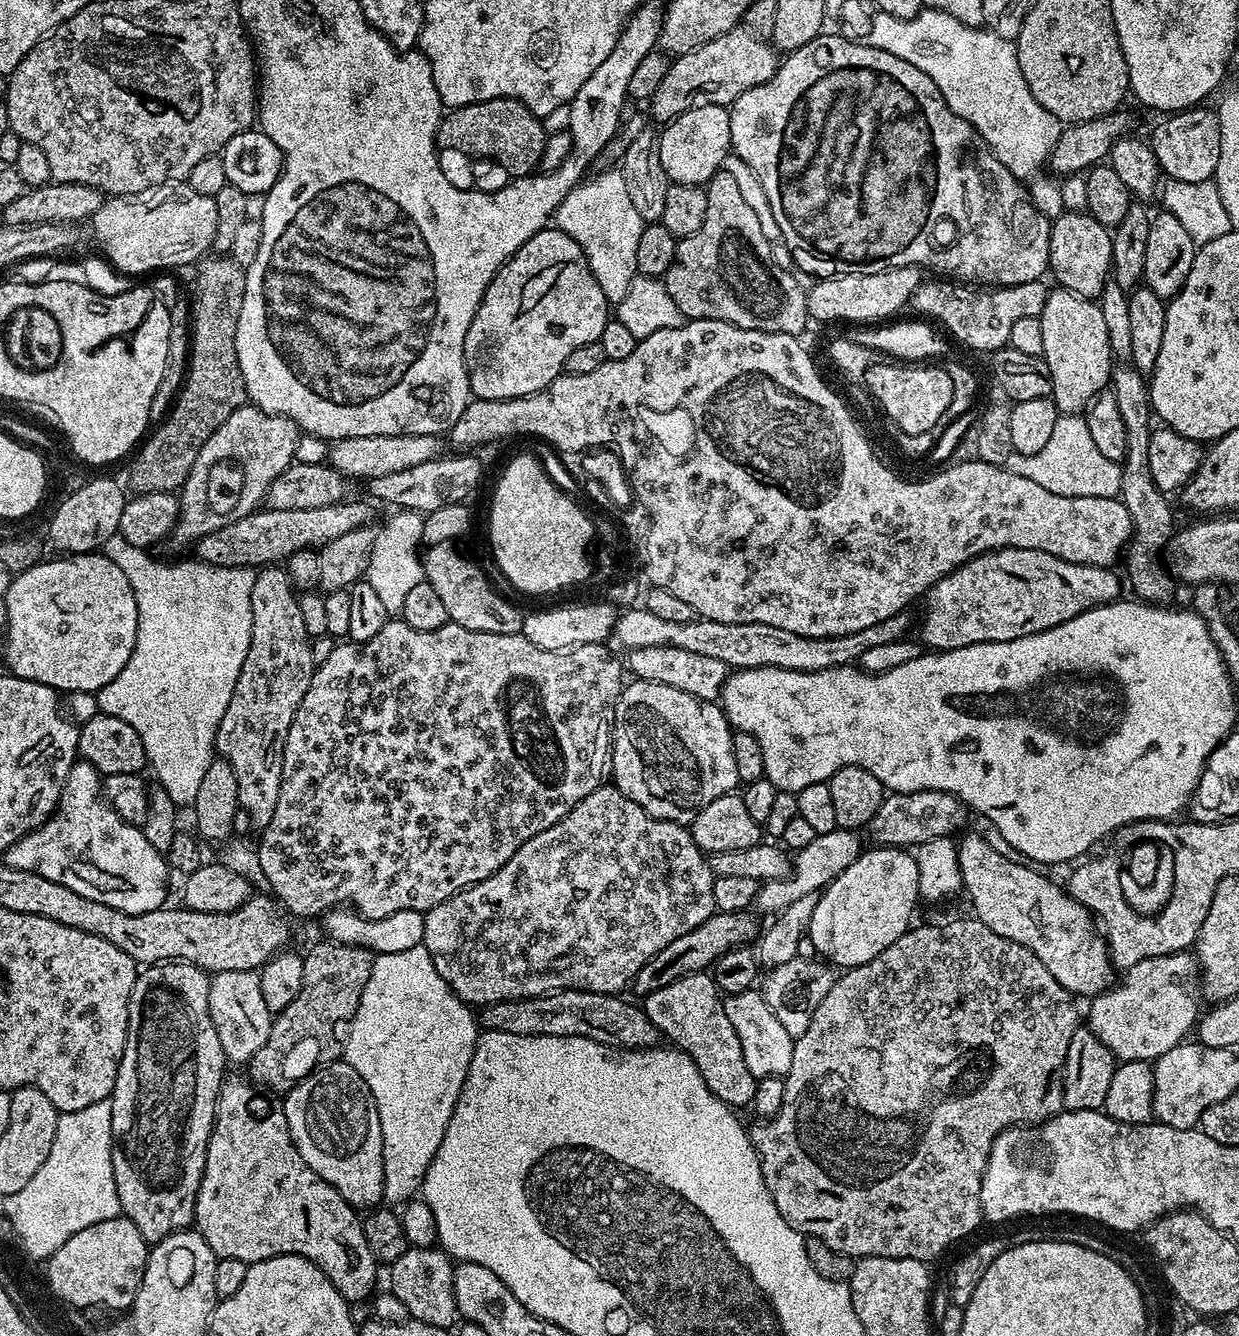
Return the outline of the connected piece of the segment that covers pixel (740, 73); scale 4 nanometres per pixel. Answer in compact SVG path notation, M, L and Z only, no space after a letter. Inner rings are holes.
M743 26L731 28L714 42L706 42L706 46L698 46L698 50L669 63L666 78L650 101L652 116L663 126L686 110L698 110L698 106L731 106L743 92L770 79L777 67L777 49L767 39L756 37Z

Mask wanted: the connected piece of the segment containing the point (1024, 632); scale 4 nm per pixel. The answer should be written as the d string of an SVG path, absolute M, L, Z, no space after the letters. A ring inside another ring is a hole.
M1000 548L996 552L985 552L983 556L967 560L928 589L922 600L924 625L920 628L919 639L925 645L928 643L929 649L949 652L962 646L1010 642L1014 638L1045 632L1054 626L1062 626L1062 622L1070 622L1070 618L1078 618L1078 614L1086 610L1121 599L1122 580L1112 571L1111 567L1066 562L1062 558L1054 558L1054 554L1029 548Z

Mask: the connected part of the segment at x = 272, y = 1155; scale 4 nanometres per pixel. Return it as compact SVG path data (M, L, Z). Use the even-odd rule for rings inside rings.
M225 1075L224 1082L220 1086L220 1093L216 1099L216 1117L210 1134L210 1142L206 1146L206 1166L198 1186L196 1218L194 1221L195 1231L199 1232L201 1238L206 1242L206 1246L210 1246L210 1250L214 1250L216 1257L221 1260L238 1258L238 1262L246 1262L249 1265L275 1256L301 1256L310 1262L314 1262L314 1266L318 1266L322 1270L322 1274L326 1274L326 1278L330 1278L330 1282L334 1282L334 1290L338 1290L338 1294L342 1294L344 1300L355 1302L355 1300L366 1299L365 1301L367 1301L378 1288L378 1285L376 1285L378 1262L366 1242L361 1217L358 1215L357 1209L348 1204L346 1198L342 1198L342 1194L338 1194L338 1190L334 1190L334 1186L330 1186L330 1182L318 1178L318 1174L314 1174L314 1170L310 1170L310 1166L306 1166L306 1161L302 1158L302 1154L298 1154L298 1150L290 1138L290 1130L288 1129L283 1107L279 1103L272 1104L271 1099L273 1100L273 1097L261 1091L247 1075Z

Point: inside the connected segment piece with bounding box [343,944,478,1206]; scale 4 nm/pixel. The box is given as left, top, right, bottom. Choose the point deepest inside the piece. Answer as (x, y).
(411, 1038)

